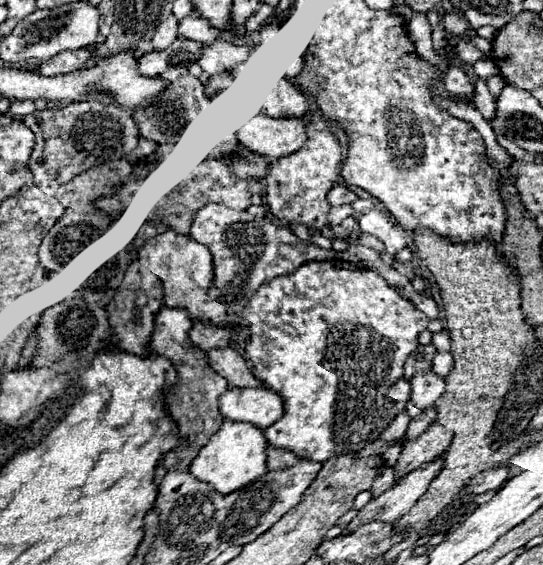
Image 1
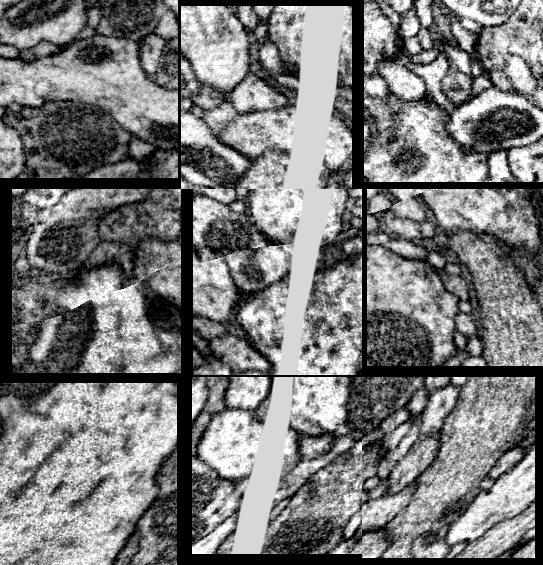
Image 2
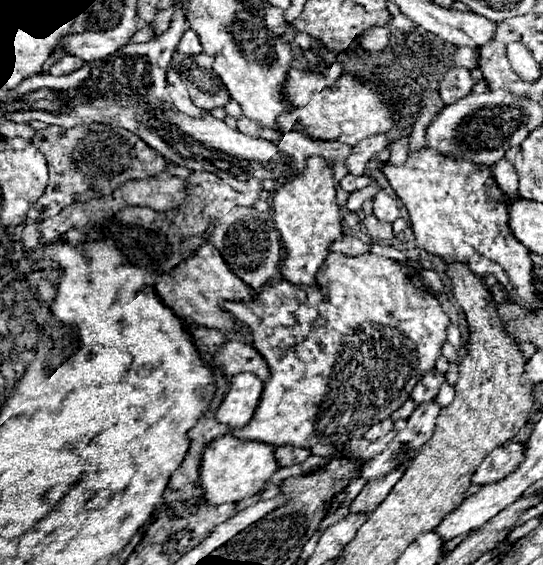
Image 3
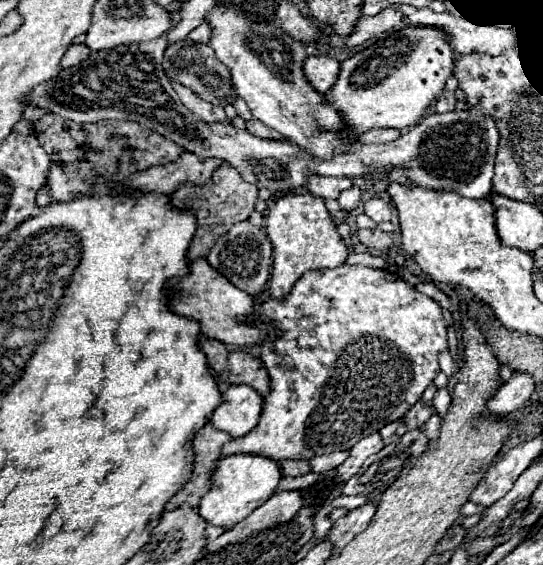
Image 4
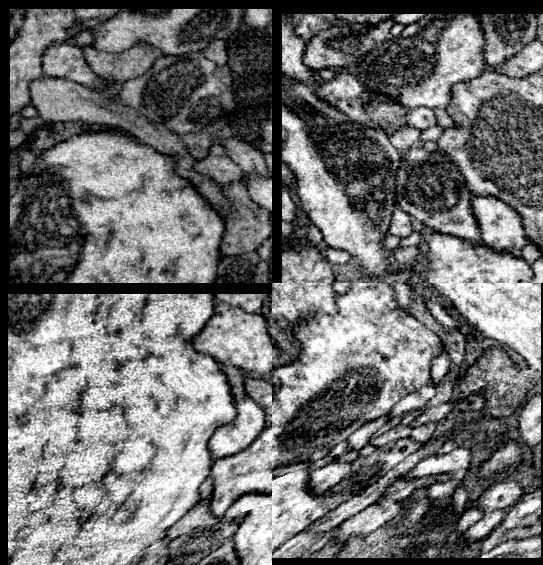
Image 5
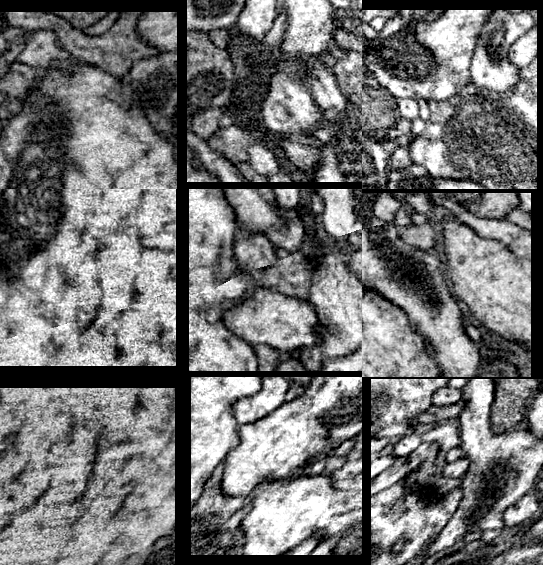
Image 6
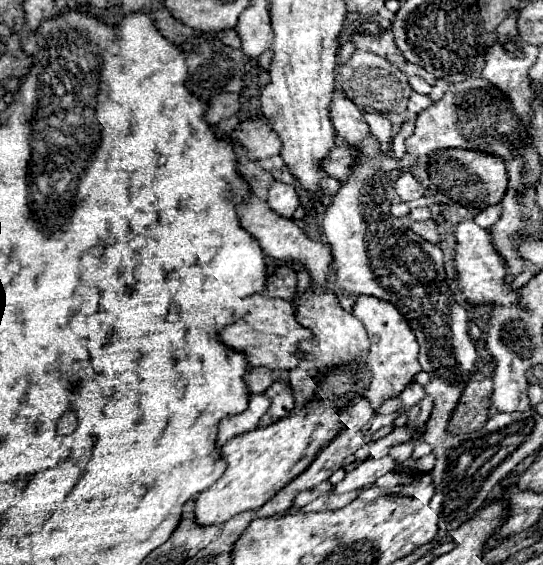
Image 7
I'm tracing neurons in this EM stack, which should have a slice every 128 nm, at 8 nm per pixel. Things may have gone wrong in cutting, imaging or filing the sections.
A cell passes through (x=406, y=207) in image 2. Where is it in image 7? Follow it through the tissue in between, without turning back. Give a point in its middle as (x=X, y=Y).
(x=407, y=187)

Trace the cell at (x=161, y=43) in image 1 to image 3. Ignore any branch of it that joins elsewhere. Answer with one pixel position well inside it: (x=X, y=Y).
(x=177, y=90)

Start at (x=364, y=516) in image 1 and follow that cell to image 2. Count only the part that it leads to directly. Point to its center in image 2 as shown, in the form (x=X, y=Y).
(x=371, y=516)

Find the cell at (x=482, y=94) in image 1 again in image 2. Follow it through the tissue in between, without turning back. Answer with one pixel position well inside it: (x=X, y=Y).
(x=457, y=56)

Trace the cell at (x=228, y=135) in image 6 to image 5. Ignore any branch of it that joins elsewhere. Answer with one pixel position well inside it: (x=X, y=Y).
(x=218, y=166)

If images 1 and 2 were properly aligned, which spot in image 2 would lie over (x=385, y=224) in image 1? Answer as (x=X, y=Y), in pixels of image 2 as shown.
(x=411, y=205)

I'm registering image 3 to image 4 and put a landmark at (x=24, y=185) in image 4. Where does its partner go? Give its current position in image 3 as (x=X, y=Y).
(x=18, y=193)

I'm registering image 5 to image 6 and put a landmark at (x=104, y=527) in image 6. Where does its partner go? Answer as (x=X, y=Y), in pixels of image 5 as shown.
(x=96, y=536)

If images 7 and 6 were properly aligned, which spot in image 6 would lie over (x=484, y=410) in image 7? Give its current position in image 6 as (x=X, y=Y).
(x=509, y=414)

